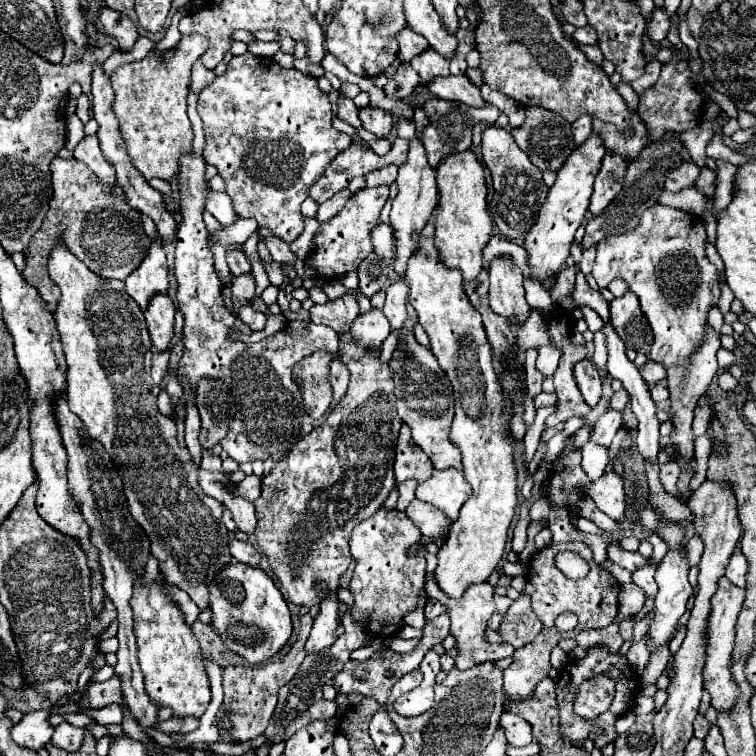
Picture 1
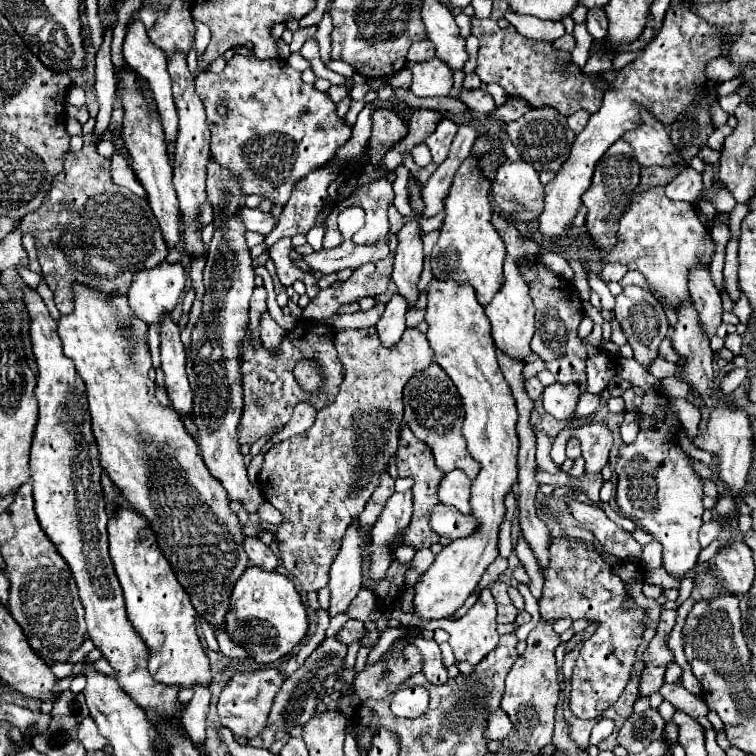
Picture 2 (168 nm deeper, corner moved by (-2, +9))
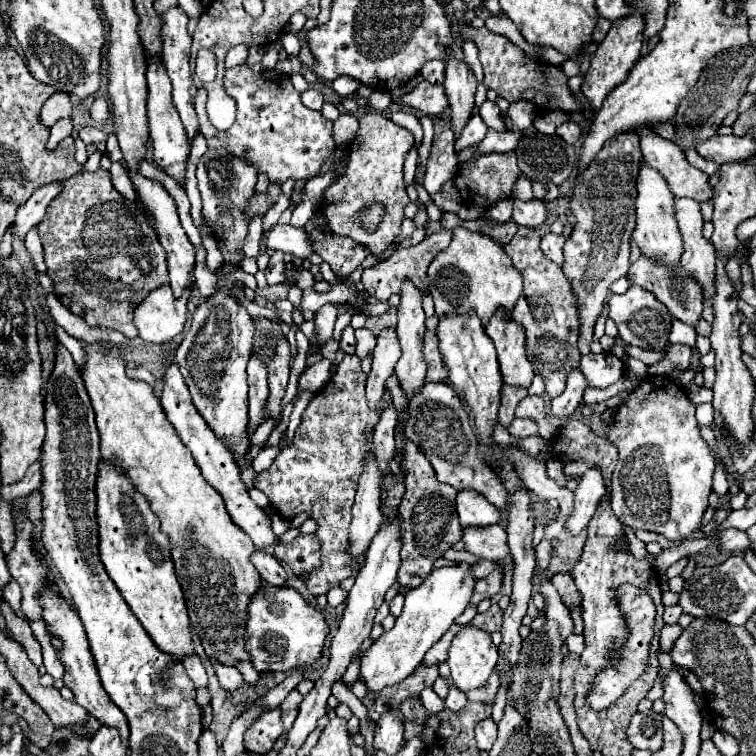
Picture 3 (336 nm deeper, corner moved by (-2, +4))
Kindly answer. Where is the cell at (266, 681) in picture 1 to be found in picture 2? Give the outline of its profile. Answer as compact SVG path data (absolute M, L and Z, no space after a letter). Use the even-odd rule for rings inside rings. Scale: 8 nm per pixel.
M323 609L317 611L316 633L306 641L302 643L300 649L294 649L288 657L284 657L282 661L274 663L274 665L268 665L264 669L256 669L256 671L238 671L230 677L230 681L224 685L222 689L222 695L220 695L220 701L218 701L218 717L220 717L220 723L224 727L228 727L234 735L242 735L242 737L256 737L258 733L262 733L264 725L266 725L266 717L270 713L270 707L272 707L272 699L274 695L278 693L280 685L284 679L288 679L304 661L306 657L324 641L326 637L326 629L328 629L330 619L328 612Z

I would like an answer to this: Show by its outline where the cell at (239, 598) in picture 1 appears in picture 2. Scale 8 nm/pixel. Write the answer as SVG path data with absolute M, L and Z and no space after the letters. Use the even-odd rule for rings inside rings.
M250 565L232 589L230 611L226 617L228 637L240 645L254 661L268 665L288 655L308 631L306 607L292 581L278 571L262 571Z

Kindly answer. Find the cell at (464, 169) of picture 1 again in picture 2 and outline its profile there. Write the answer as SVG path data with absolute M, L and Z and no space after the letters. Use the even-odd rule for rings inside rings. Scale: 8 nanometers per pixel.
M470 155L456 171L452 189L446 197L446 217L440 229L440 237L432 251L432 273L440 279L456 279L460 283L470 281L476 289L480 305L488 305L502 283L502 263L506 247L502 237L492 225L490 181L478 169L478 157Z

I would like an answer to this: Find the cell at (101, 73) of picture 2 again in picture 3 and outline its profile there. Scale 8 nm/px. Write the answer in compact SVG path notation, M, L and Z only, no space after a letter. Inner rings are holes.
M100 168L96 172L82 172L62 184L62 194L50 202L44 220L38 224L48 276L54 282L56 298L72 314L84 318L88 326L106 326L122 332L126 338L136 338L138 330L132 322L134 308L152 290L168 284L166 252L136 204L128 202L114 190L108 170Z

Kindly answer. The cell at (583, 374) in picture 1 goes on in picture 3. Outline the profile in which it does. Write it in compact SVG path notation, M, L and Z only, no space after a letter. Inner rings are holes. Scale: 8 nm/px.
M600 352L600 354L586 354L580 360L580 368L584 370L586 380L594 388L606 388L614 382L618 382L624 376L624 362L616 358L610 352Z

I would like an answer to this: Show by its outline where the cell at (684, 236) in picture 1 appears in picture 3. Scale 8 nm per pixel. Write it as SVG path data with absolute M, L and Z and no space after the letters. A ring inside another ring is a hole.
M644 162L640 164L640 172L636 178L636 188L638 188L638 196L636 196L636 228L632 232L632 240L636 240L636 244L640 246L642 254L654 260L662 260L668 264L674 264L680 260L682 256L682 236L676 224L676 216L674 216L674 196L668 190L666 180L652 170L650 166L644 166Z

